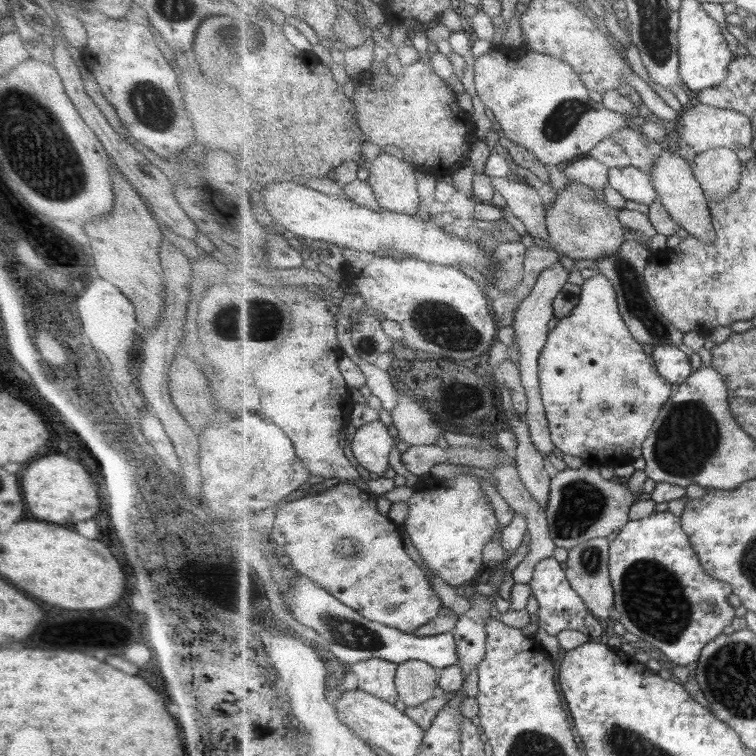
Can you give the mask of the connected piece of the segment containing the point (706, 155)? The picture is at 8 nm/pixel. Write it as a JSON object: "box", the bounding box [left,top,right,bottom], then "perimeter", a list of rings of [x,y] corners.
{"box":[692,147,744,201],"perimeter":[[[720,147],[696,155],[692,165],[695,178],[702,184],[706,197],[708,200],[715,201],[725,199],[731,191],[737,191],[741,175],[743,175],[744,162],[739,160],[737,152]]]}

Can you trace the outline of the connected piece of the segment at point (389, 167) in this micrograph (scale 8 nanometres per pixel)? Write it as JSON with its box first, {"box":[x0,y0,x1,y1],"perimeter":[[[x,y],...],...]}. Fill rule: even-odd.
{"box":[365,152,423,215],"perimeter":[[[384,152],[365,167],[370,172],[367,181],[373,187],[381,208],[410,215],[423,213],[414,165]]]}

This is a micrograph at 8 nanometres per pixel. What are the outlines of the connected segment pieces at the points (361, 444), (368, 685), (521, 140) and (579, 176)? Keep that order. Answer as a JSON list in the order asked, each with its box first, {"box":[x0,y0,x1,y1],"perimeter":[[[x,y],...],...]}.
[{"box":[351,418,397,477],"perimeter":[[[380,418],[359,427],[351,442],[352,454],[357,463],[379,477],[385,476],[389,470],[389,454],[397,440]]]},{"box":[350,659,400,704],"perimeter":[[[371,659],[357,662],[350,666],[358,677],[358,687],[369,694],[373,694],[395,704],[400,700],[396,686],[396,674],[399,664],[385,659]]]},{"box":[474,49,632,167],"perimeter":[[[513,49],[484,52],[474,62],[474,82],[480,100],[495,113],[503,133],[515,143],[527,147],[547,167],[571,158],[582,158],[583,154],[589,155],[601,141],[610,138],[619,129],[629,127],[627,120],[632,117],[608,110],[602,102],[591,100],[582,77],[567,61],[533,50],[525,54]]]},{"box":[566,156,609,190],"perimeter":[[[585,156],[566,168],[566,174],[572,181],[579,181],[591,189],[603,190],[609,185],[609,166],[591,156]]]}]

